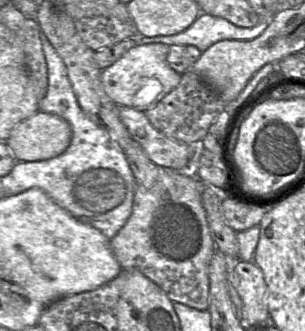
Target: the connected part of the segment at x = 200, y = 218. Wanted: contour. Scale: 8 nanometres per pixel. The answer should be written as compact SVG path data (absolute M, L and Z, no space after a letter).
M158 166L158 177L151 188L137 184L132 212L123 227L110 240L111 250L123 270L137 270L162 289L172 302L197 310L208 310L210 260L216 251L206 211L202 204L202 182L171 168Z

